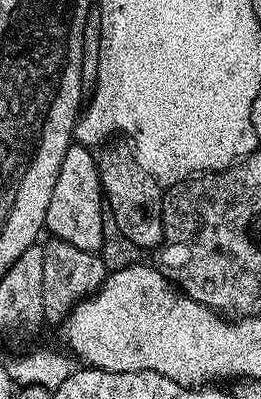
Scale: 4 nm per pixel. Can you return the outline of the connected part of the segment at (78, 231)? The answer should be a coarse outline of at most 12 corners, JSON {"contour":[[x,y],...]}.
{"contour":[[73,143],[45,211],[56,241],[98,253],[105,198],[96,154]]}

